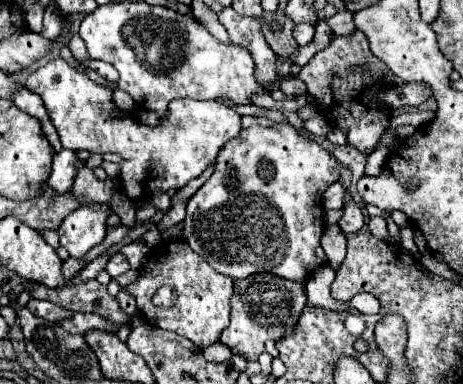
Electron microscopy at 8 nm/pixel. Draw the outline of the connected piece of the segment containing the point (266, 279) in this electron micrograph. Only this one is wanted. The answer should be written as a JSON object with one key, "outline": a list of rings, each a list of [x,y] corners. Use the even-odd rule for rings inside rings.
{"outline":[[[259,272],[245,280],[235,280],[235,292],[231,298],[231,324],[221,334],[221,342],[231,348],[233,354],[245,360],[257,360],[265,352],[267,340],[281,340],[291,334],[303,308],[307,304],[305,284],[283,280],[271,272]]]}

